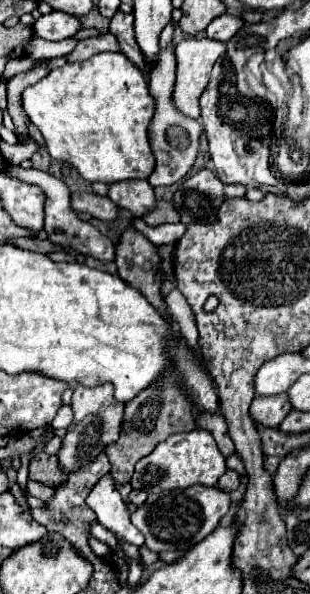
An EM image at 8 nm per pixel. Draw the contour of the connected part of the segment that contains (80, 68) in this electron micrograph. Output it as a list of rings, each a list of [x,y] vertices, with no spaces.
[[[101,52],[89,60],[65,64],[59,70],[49,72],[37,84],[25,88],[23,110],[31,122],[41,130],[47,152],[51,158],[67,162],[89,182],[121,182],[131,178],[147,180],[155,170],[155,156],[149,140],[149,124],[155,114],[155,100],[149,92],[147,74],[139,72],[127,56],[121,52]]]

